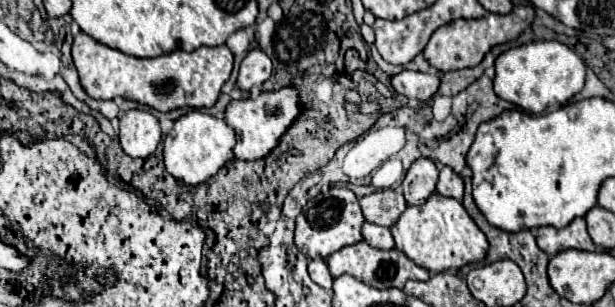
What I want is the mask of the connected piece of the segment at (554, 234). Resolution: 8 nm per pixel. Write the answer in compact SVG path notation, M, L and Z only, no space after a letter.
M576 218L566 228L542 226L536 230L536 242L538 242L538 248L544 250L548 256L560 254L562 250L568 250L568 248L596 250L592 238L586 232L584 218Z

